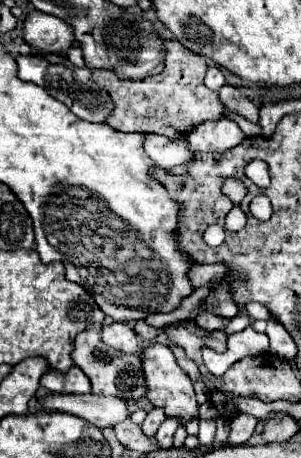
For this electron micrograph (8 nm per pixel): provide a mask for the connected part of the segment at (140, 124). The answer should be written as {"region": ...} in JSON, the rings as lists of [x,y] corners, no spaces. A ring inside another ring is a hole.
{"region":[[[163,40],[163,46],[165,68],[157,76],[143,80],[121,80],[117,74],[113,74],[113,70],[91,70],[93,82],[105,86],[115,104],[113,114],[107,118],[111,128],[121,132],[155,132],[167,138],[187,138],[189,130],[197,128],[199,124],[221,120],[225,116],[217,92],[203,84],[207,72],[205,58],[187,50],[177,40]]]}

